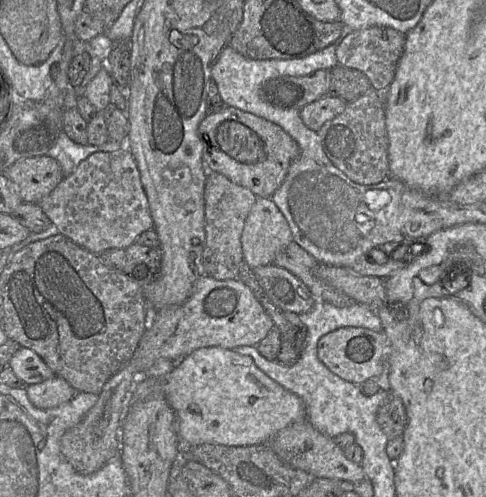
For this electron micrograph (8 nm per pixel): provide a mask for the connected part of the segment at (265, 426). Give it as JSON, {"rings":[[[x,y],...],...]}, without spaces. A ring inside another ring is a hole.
{"rings":[[[221,347],[199,348],[176,362],[163,383],[169,405],[176,415],[176,433],[183,445],[218,444],[252,446],[267,444],[280,430],[305,419],[303,401],[259,370],[250,357]]]}

